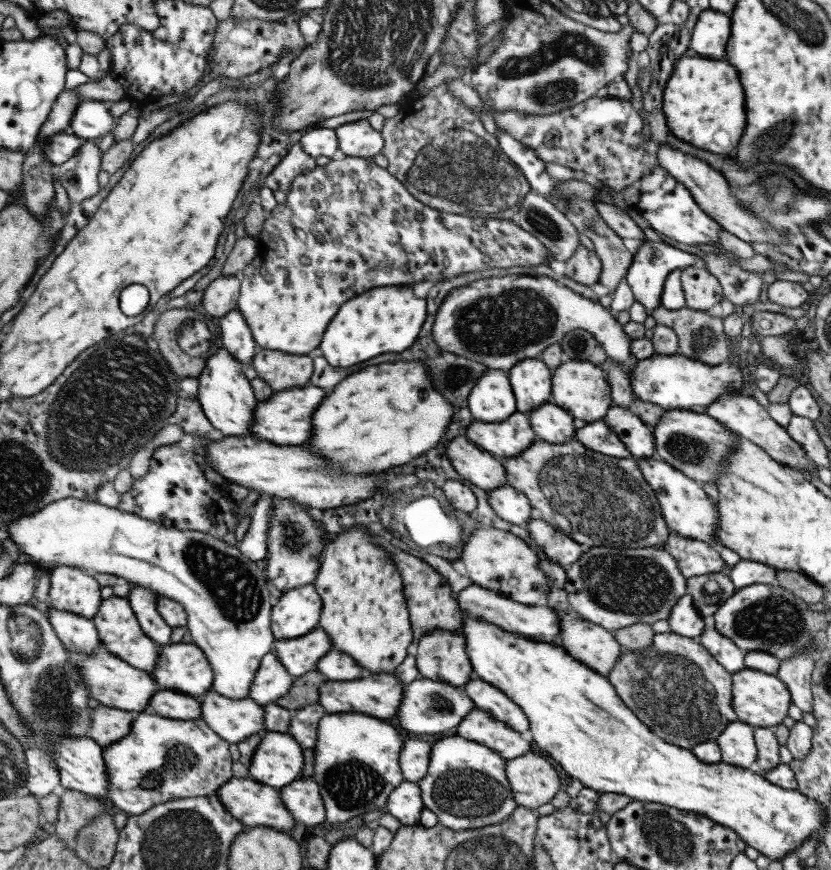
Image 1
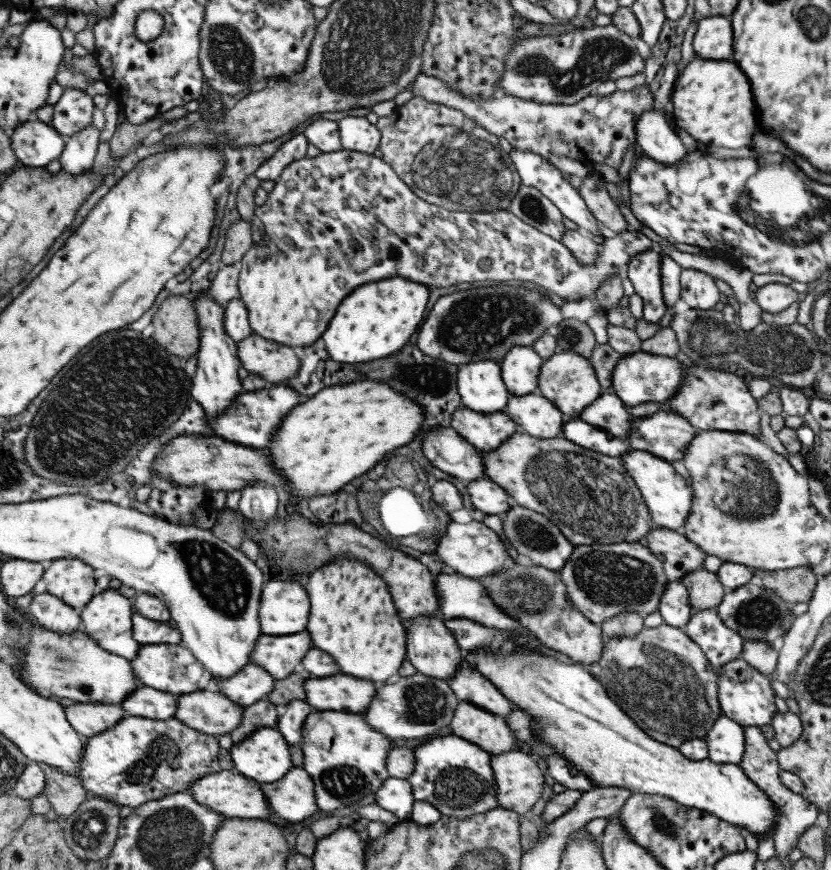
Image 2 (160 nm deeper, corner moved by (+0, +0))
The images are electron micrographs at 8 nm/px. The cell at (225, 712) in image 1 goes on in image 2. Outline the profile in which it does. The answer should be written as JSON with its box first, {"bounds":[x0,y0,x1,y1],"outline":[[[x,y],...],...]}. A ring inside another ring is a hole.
{"bounds":[176,687,245,736],"outline":[[[213,687],[179,696],[176,717],[187,726],[219,736],[231,734],[242,724],[245,707]]]}

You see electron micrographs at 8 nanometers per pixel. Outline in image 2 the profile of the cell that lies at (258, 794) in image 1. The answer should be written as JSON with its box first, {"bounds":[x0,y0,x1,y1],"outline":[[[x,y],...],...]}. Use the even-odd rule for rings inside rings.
{"bounds":[190,769,274,820],"outline":[[[223,769],[218,773],[206,774],[206,777],[198,778],[198,781],[190,786],[190,793],[198,802],[211,807],[225,817],[266,820],[274,812],[270,807],[269,798],[266,798],[265,790],[262,789],[262,783],[232,770]]]}

